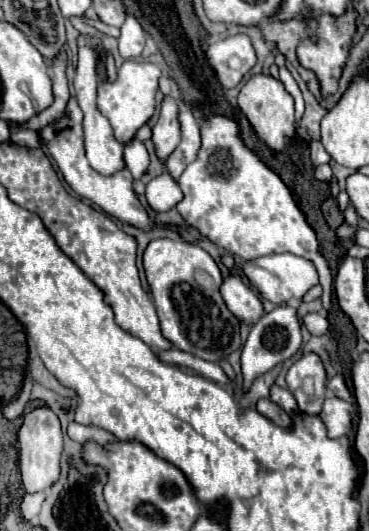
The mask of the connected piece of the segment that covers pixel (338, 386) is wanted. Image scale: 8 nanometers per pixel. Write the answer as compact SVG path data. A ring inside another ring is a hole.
M337 374L335 378L331 378L329 384L327 384L327 388L329 388L337 398L341 398L341 400L347 400L347 402L353 400L353 394L351 394L351 390L347 388L345 378L343 378L341 374Z

